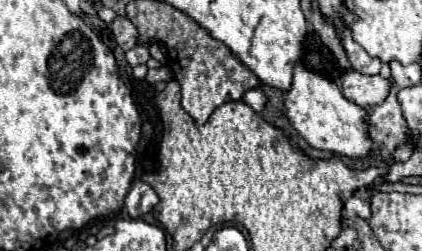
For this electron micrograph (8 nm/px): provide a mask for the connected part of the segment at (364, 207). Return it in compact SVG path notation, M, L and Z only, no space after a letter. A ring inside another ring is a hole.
M352 196L347 200L344 207L347 210L354 210L359 217L367 221L369 221L369 219L371 218L369 196L365 198Z

